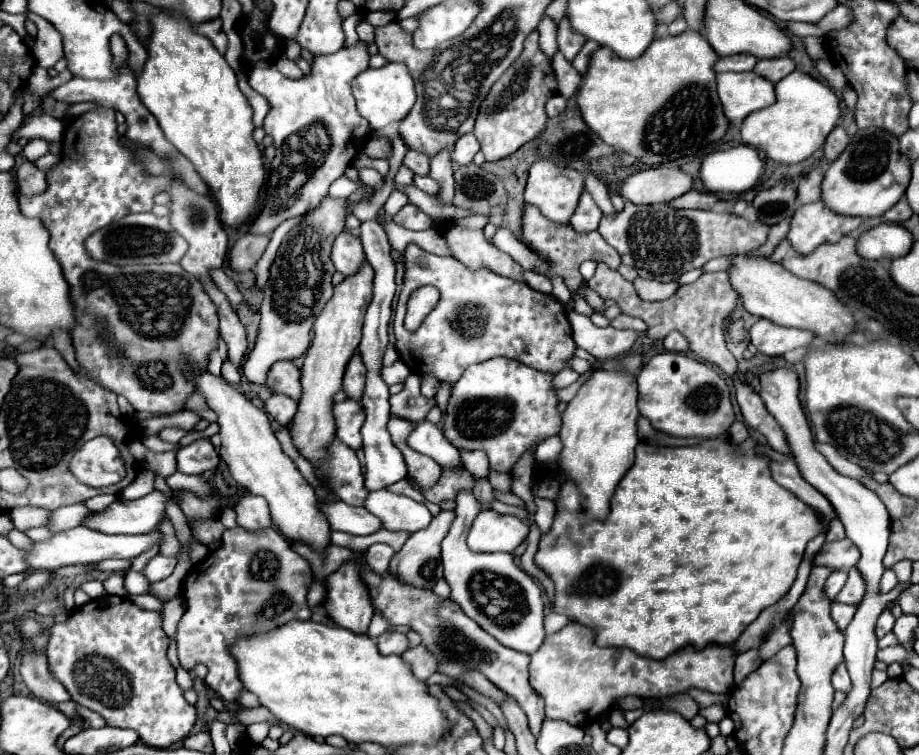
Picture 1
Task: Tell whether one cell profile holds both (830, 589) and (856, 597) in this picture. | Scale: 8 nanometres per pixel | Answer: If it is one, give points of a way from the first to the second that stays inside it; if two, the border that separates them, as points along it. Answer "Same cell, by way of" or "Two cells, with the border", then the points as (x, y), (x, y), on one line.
Two cells, with the border (834, 601), (835, 598), (838, 596), (838, 593), (840, 593), (840, 591), (844, 588), (844, 585), (848, 580), (849, 573), (847, 572), (847, 570)

